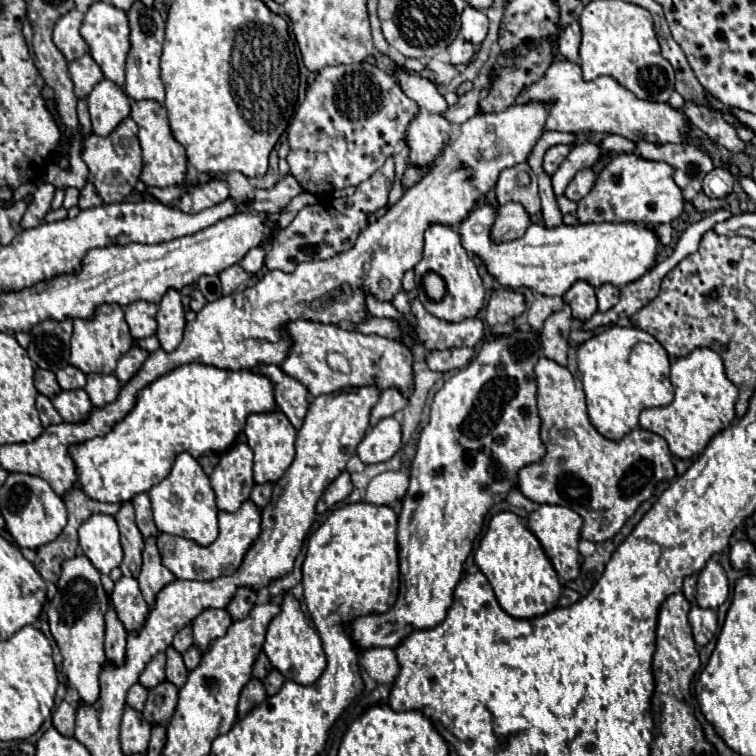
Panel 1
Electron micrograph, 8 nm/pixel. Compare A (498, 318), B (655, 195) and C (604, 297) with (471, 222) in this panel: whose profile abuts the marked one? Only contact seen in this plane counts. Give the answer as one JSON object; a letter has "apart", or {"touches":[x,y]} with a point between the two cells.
{"A":{"touches":[509,287]},"B":{"touches":[619,221]},"C":{"touches":[607,283]}}

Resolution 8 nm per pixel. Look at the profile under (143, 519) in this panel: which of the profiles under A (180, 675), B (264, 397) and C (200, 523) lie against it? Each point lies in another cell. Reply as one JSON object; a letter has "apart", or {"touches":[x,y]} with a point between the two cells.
{"A":"apart","B":{"touches":[137,494]},"C":{"touches":[152,513]}}

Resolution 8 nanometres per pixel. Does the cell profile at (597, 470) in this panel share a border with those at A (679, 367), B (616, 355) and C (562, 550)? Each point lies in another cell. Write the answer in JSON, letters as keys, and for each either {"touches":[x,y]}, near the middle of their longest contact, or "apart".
{"A":{"touches":[660,436]},"B":{"touches":[590,419]},"C":{"touches":[572,510]}}

